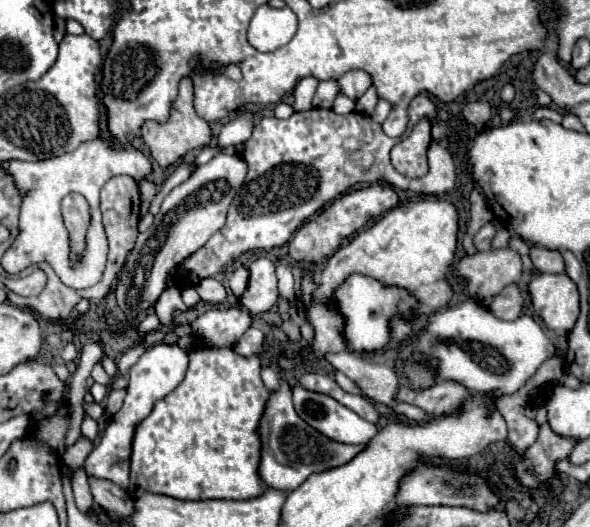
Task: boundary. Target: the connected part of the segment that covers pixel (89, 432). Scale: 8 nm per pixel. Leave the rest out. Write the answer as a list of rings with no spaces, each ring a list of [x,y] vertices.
[[[85,416],[83,424],[81,424],[81,436],[87,438],[87,440],[91,440],[91,442],[97,438],[97,422],[93,418]]]

